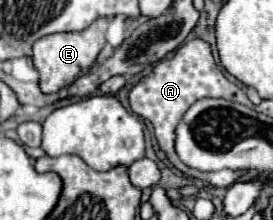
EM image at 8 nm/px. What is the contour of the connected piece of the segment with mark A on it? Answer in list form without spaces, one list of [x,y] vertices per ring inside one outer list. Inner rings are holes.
[[[193,38],[189,42],[185,42],[183,46],[179,46],[171,58],[161,60],[151,74],[147,74],[145,78],[141,78],[129,92],[129,106],[135,114],[139,114],[141,118],[147,118],[153,128],[155,128],[155,138],[159,142],[159,148],[167,154],[169,162],[181,170],[185,176],[191,178],[199,178],[199,180],[207,180],[213,186],[231,186],[235,180],[239,180],[243,174],[241,172],[233,172],[233,170],[217,170],[217,172],[201,172],[195,168],[185,166],[175,152],[175,130],[177,130],[177,122],[181,122],[185,110],[189,110],[189,106],[201,98],[223,98],[223,100],[231,100],[231,102],[241,102],[249,108],[255,108],[247,94],[235,86],[233,82],[229,82],[223,72],[219,70],[213,54],[211,54],[211,46],[201,40],[201,38]]]

